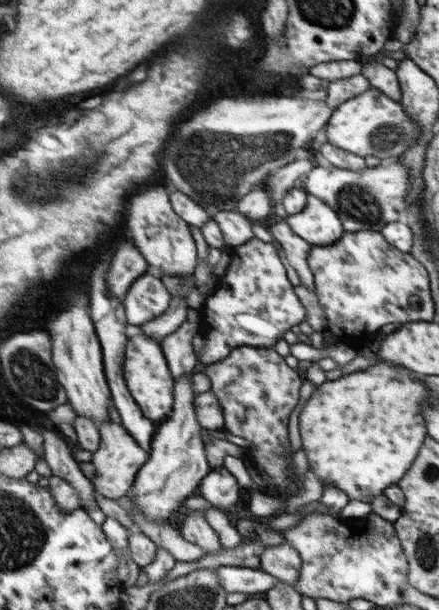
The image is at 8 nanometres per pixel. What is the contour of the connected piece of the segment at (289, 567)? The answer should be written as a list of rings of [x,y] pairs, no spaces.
[[[284,538],[279,545],[267,546],[260,555],[259,569],[291,585],[297,582],[301,566],[302,559],[299,552]]]

